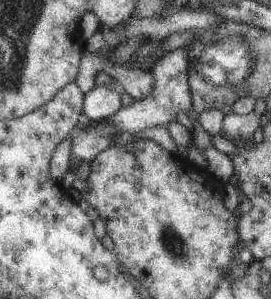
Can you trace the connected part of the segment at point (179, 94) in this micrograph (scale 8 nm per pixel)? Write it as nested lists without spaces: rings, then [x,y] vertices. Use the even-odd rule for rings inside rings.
[[[187,46],[173,49],[169,53],[163,53],[163,57],[151,67],[152,90],[140,100],[134,100],[131,106],[121,107],[107,119],[101,119],[114,131],[114,137],[121,132],[126,131],[134,134],[143,131],[143,129],[155,127],[155,125],[166,127],[170,121],[175,121],[177,111],[187,113],[192,105],[190,87],[188,86],[187,53],[189,53]]]

